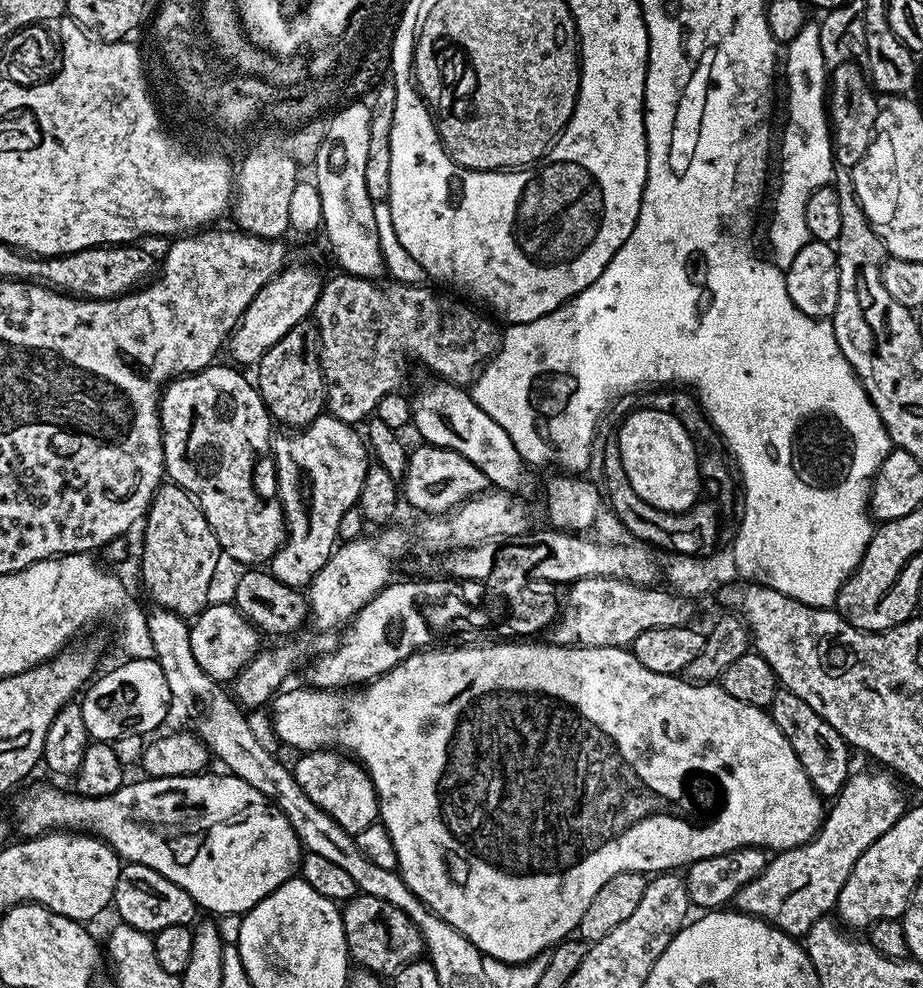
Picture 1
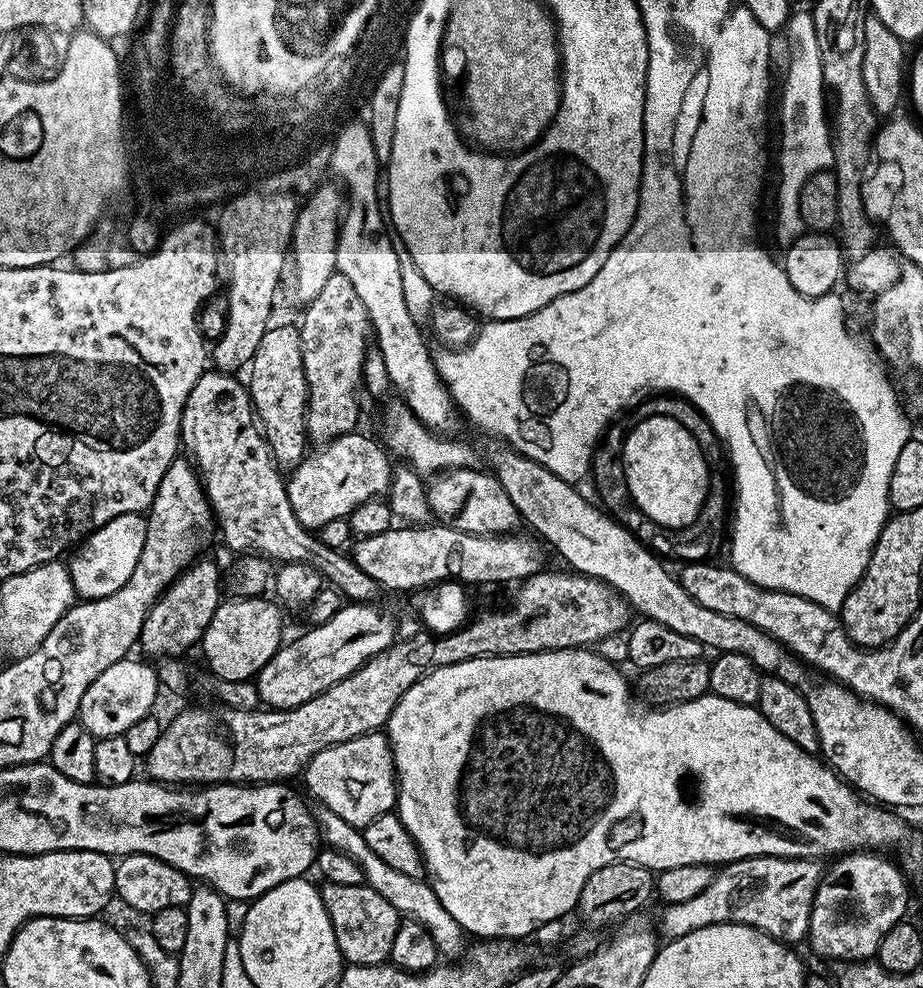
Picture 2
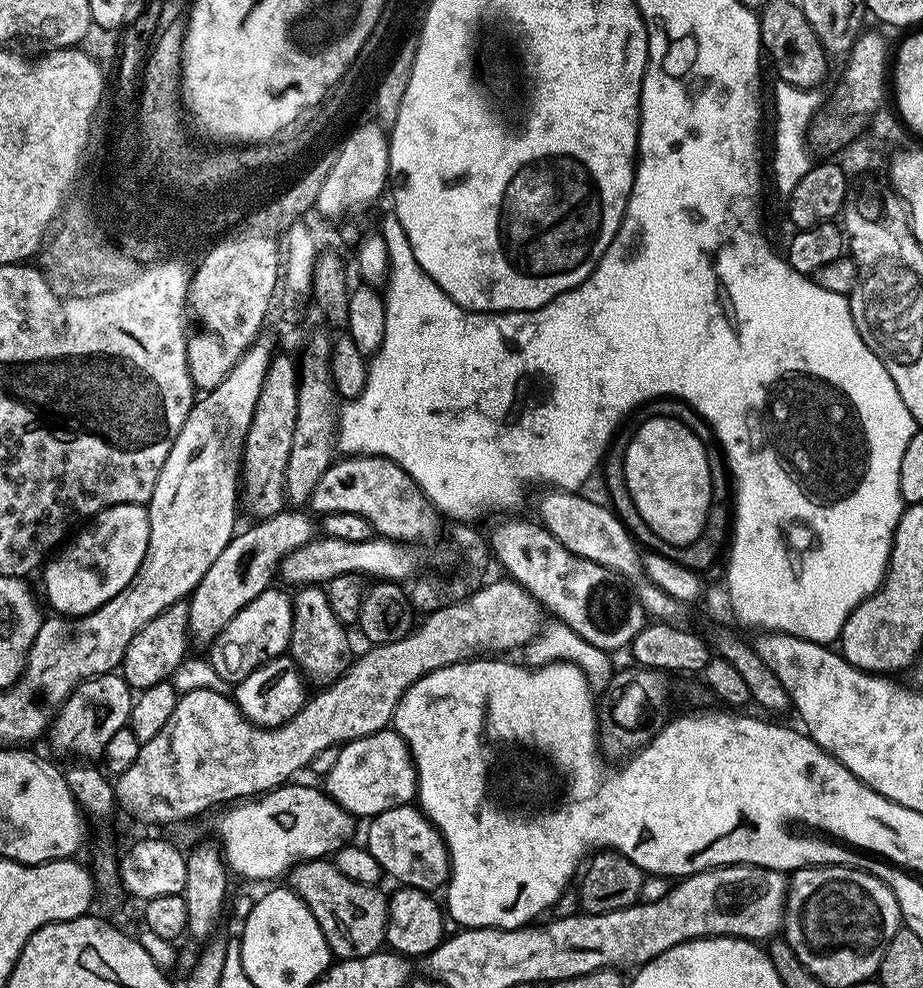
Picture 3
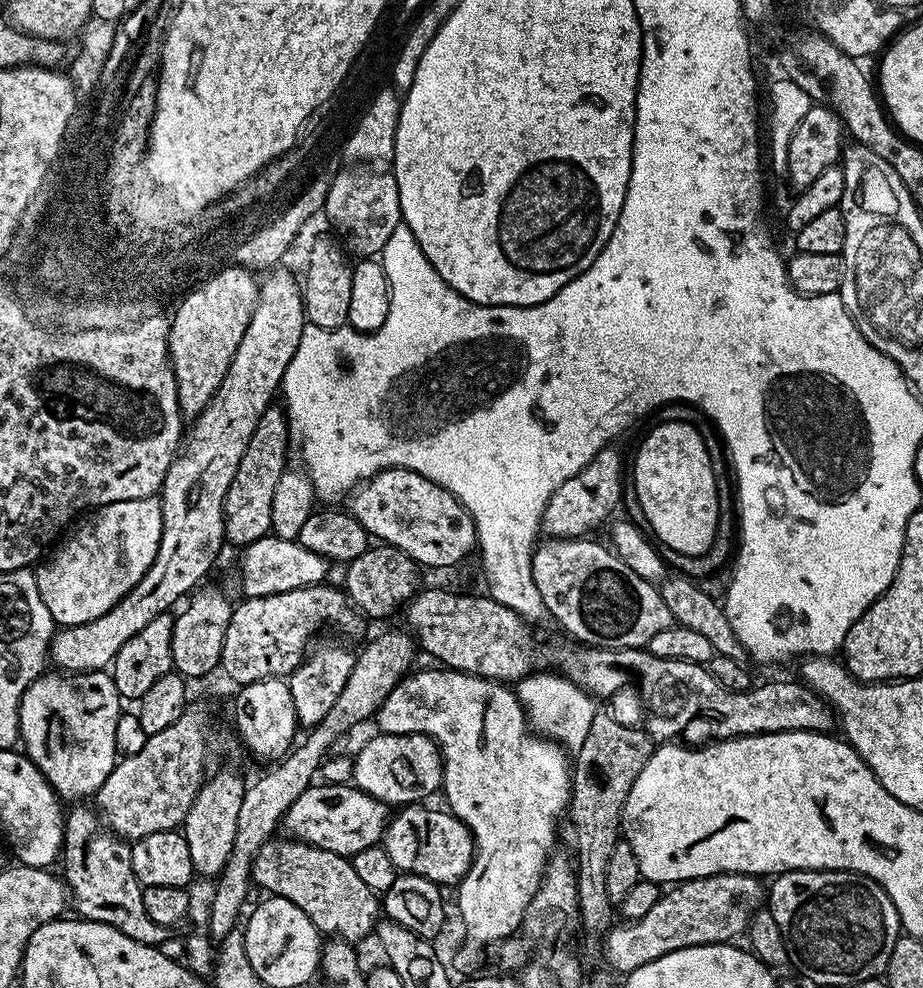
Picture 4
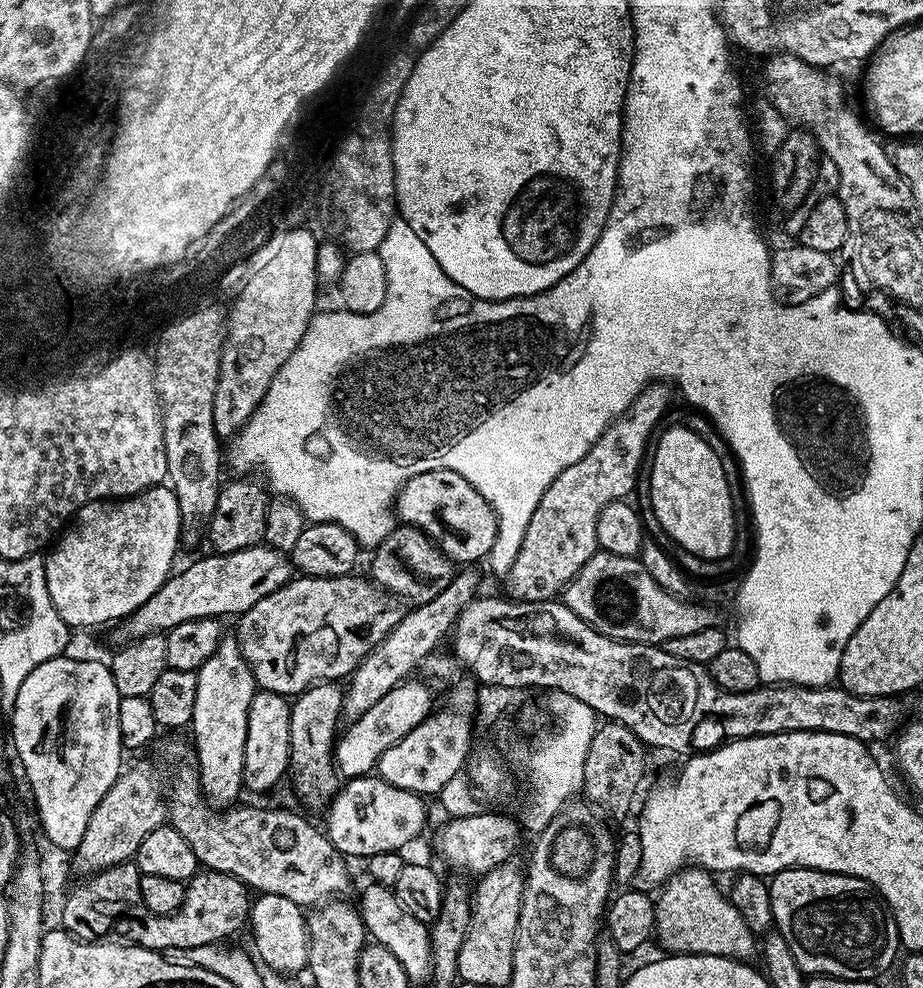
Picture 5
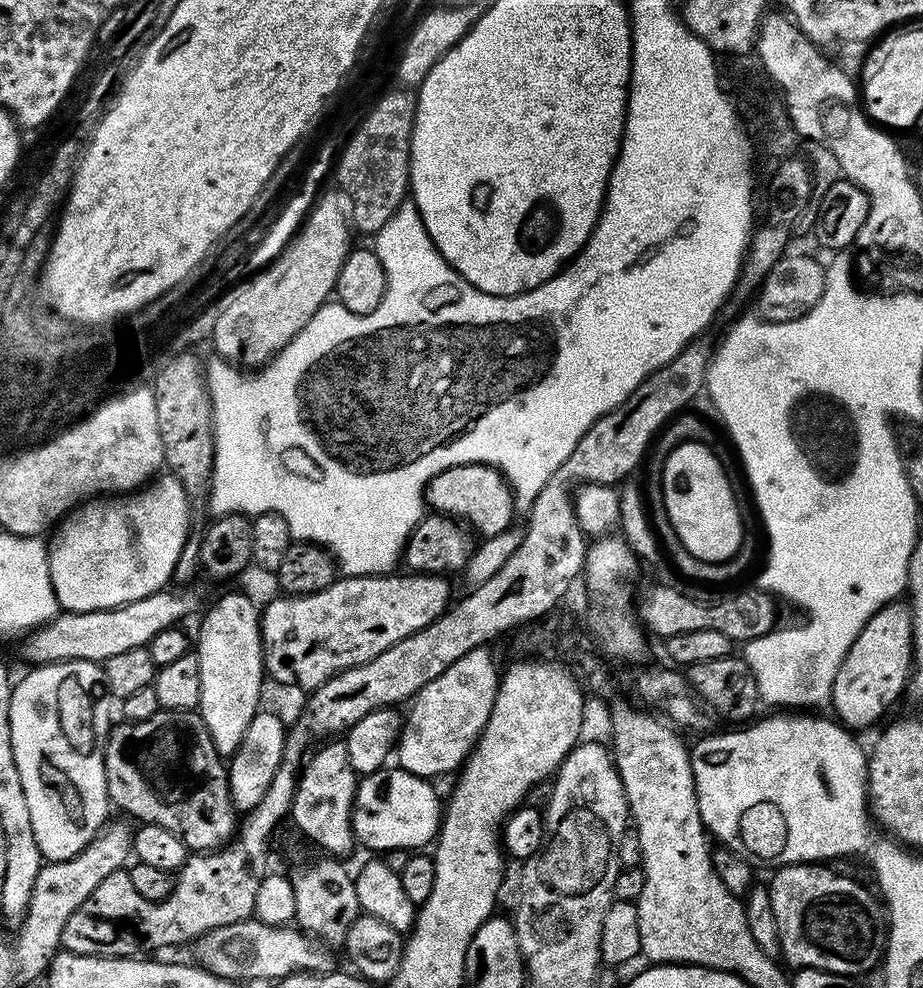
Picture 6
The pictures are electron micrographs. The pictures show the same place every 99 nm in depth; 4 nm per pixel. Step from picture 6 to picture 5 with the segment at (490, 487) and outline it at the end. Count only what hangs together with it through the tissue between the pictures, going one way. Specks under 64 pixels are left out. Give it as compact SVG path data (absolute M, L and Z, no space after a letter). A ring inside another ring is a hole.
M439 468L409 476L396 493L394 512L401 525L422 530L449 560L460 566L472 566L468 564L483 556L485 559L496 541L496 518L492 515L492 508L478 490L454 470Z

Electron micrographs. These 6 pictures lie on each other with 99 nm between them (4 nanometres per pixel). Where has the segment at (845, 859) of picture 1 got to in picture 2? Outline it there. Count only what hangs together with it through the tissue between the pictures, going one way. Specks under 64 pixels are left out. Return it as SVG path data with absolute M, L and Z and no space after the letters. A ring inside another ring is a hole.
M751 856L745 860L735 860L733 864L725 864L713 875L710 886L702 890L694 898L686 902L667 905L660 916L661 933L669 932L669 937L685 936L694 930L702 930L706 926L715 924L745 924L757 928L760 932L774 937L781 944L796 946L808 934L810 914L814 894L818 890L822 879L821 861L816 858L793 858L791 856Z

